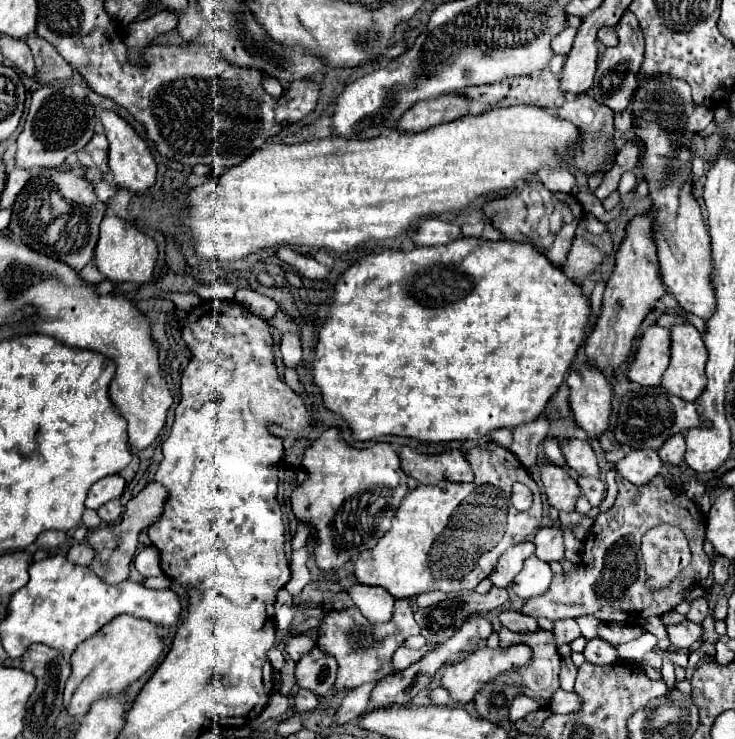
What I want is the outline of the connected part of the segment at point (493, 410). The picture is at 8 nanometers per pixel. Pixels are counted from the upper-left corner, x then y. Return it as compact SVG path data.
M460 238L460 240L454 240L450 244L444 244L444 246L416 246L412 248L410 252L396 252L396 250L382 250L382 252L374 252L374 254L368 254L364 258L360 258L358 262L354 262L350 268L346 268L342 272L342 276L336 280L334 284L334 296L328 300L328 316L326 320L322 322L322 328L318 332L318 344L316 344L316 354L314 354L314 360L312 360L312 378L314 378L314 384L320 388L320 394L322 394L322 402L328 410L332 410L334 414L340 414L350 432L352 432L352 438L354 440L362 440L362 442L368 442L368 440L376 440L378 436L406 436L406 438L414 438L422 444L438 444L438 442L452 442L452 440L480 440L484 436L488 436L492 430L498 430L498 428L516 428L520 424L526 424L526 422L532 422L540 416L540 412L544 410L546 402L550 400L550 396L558 390L558 386L564 382L564 376L578 352L578 348L584 344L584 328L590 324L588 318L590 318L590 304L588 304L588 298L584 296L582 288L574 282L570 282L566 278L566 274L556 268L542 252L538 252L530 242L512 242L512 240L498 240L498 242L490 242L490 240L480 240L480 238Z

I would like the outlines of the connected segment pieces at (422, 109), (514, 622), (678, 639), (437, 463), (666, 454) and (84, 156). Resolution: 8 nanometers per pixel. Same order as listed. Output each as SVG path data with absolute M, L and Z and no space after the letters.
M444 94L422 100L416 106L408 108L408 112L404 112L404 116L396 124L396 130L422 132L428 130L430 126L458 120L460 116L468 114L468 104L470 100L458 94Z
M506 610L500 614L500 624L506 626L508 630L512 632L538 632L542 630L536 622L536 618L532 616L524 616L520 612L514 612L514 610Z
M684 620L680 624L668 624L666 632L668 632L668 640L676 648L692 648L696 644L696 640L704 634L700 624L694 624L688 620Z
M408 446L398 448L402 470L420 484L438 482L472 482L474 474L460 450L452 450L438 456L424 456Z
M678 434L678 436L670 436L662 444L662 448L658 450L658 456L662 456L662 460L668 464L680 464L684 460L684 450L686 450L684 436Z
M104 134L92 136L92 140L78 152L78 162L86 168L98 168L102 174L108 172L108 140Z

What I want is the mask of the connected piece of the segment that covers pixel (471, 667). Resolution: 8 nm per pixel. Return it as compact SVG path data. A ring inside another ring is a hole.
M516 644L516 646L510 646L508 650L502 650L502 648L478 648L476 652L472 652L470 656L466 658L460 658L452 664L446 664L444 668L444 674L442 674L442 682L440 686L444 690L450 692L450 698L456 702L456 704L466 704L474 698L474 694L492 678L496 678L498 674L502 672L508 672L508 670L516 670L520 666L524 666L528 660L530 660L532 652L528 646L524 644Z

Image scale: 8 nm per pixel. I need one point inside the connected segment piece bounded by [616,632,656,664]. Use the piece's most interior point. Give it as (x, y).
(634, 651)

